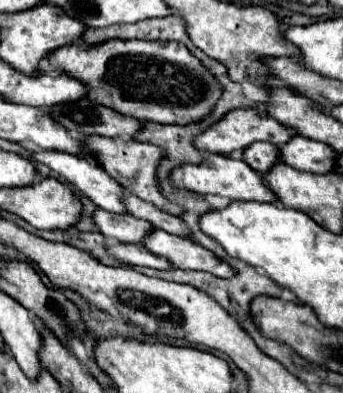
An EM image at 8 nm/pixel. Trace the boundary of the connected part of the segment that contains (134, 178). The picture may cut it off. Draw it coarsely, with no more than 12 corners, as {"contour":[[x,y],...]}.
{"contour":[[87,137],[87,147],[125,191],[183,215],[163,197],[161,147],[121,137]]}

